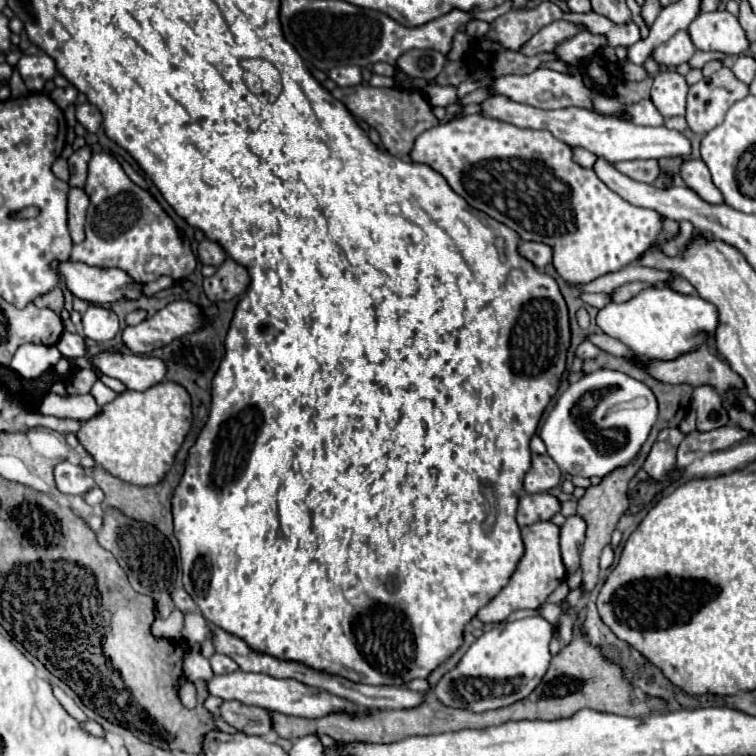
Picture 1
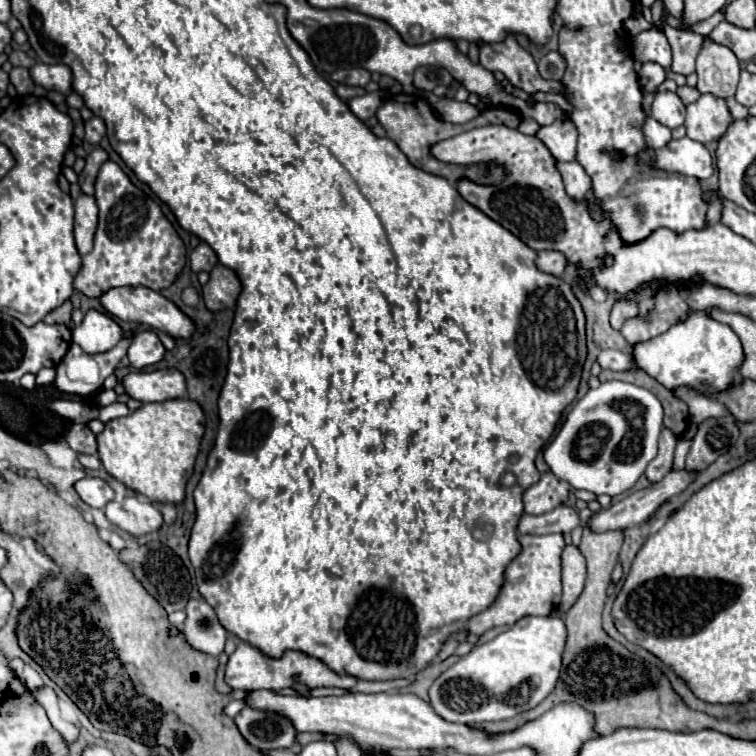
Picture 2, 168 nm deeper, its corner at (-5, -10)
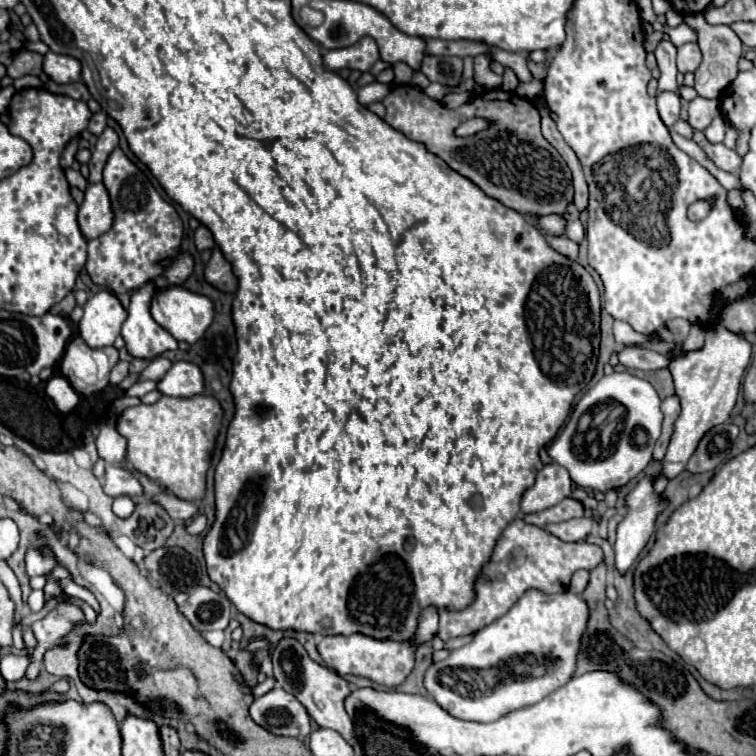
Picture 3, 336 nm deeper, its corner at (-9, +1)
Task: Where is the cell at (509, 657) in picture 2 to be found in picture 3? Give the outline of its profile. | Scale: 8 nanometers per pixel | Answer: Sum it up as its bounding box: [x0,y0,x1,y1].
[424,591,588,721]

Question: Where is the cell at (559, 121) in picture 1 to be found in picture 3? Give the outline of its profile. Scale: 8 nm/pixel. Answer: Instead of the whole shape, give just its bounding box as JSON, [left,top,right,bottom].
[692,129,742,173]

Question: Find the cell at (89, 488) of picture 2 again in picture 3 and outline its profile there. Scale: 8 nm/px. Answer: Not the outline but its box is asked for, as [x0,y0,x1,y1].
[102,467,142,497]

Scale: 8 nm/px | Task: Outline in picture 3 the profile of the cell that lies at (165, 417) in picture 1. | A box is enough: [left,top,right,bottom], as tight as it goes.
[118,395,222,501]

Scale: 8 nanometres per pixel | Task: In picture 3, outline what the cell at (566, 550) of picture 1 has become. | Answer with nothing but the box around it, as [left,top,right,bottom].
[570,569,588,595]

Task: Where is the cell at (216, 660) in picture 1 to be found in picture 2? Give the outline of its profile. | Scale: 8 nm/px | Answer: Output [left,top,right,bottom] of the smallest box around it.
[226,634,356,690]

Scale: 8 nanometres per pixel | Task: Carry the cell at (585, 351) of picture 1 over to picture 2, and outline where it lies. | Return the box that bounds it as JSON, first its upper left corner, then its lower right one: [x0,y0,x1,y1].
[598,350,636,372]

